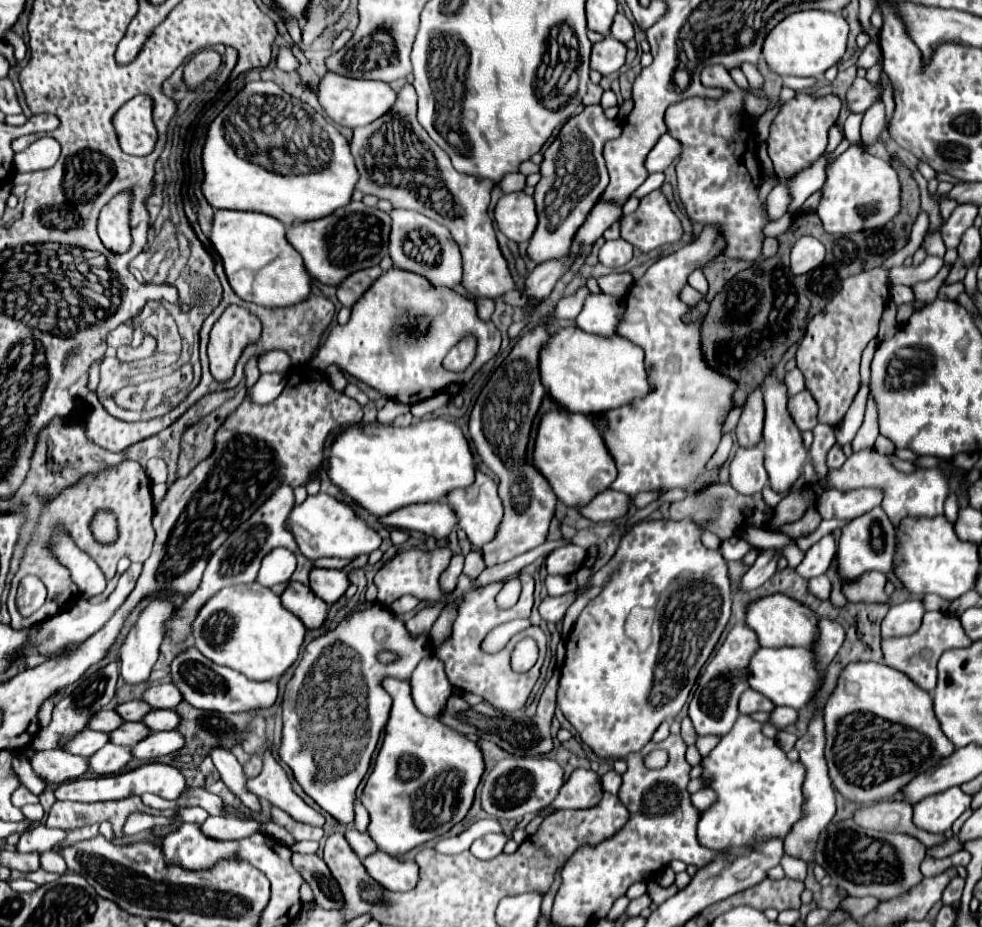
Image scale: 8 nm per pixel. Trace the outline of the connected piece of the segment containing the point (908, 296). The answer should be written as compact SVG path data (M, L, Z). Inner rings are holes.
M891 286L891 300L897 304L911 304L915 300L913 288L909 286Z

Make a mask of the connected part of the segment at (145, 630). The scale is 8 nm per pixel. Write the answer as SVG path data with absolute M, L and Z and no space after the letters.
M151 596L145 610L141 610L137 622L133 624L121 646L121 668L123 668L121 672L127 684L139 684L149 678L151 668L159 658L159 646L165 638L165 624L171 618L171 614L173 614L173 602L169 598L159 598L159 596Z

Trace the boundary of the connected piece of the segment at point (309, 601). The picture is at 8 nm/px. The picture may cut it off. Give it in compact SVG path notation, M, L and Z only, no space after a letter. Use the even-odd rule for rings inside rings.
M289 580L287 588L279 598L281 598L281 604L289 612L295 612L295 616L303 620L307 628L319 628L327 616L327 604L321 598L317 598L309 586L301 582Z

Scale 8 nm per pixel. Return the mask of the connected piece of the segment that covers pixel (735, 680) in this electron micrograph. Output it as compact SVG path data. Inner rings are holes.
M737 624L725 638L725 642L721 644L721 648L717 650L715 658L707 664L705 672L701 674L699 682L697 682L697 690L689 702L689 718L695 726L695 732L699 736L725 736L731 726L735 724L739 710L737 710L737 702L739 696L743 694L743 690L747 690L747 666L751 660L751 654L759 648L755 632L751 632L745 624Z

